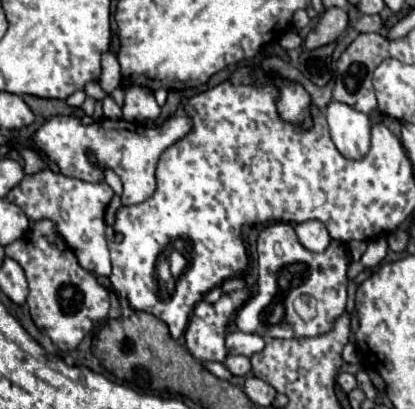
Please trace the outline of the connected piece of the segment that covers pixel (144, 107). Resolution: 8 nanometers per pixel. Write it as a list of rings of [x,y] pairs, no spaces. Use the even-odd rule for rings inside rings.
[[[132,86],[126,90],[122,114],[124,114],[124,120],[130,120],[130,122],[156,120],[160,116],[160,106],[156,104],[152,90]]]

